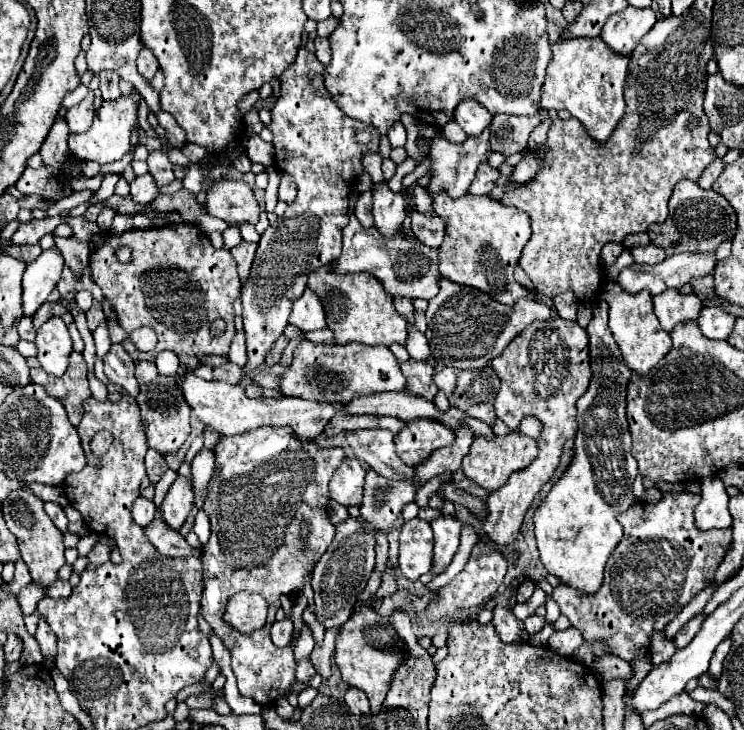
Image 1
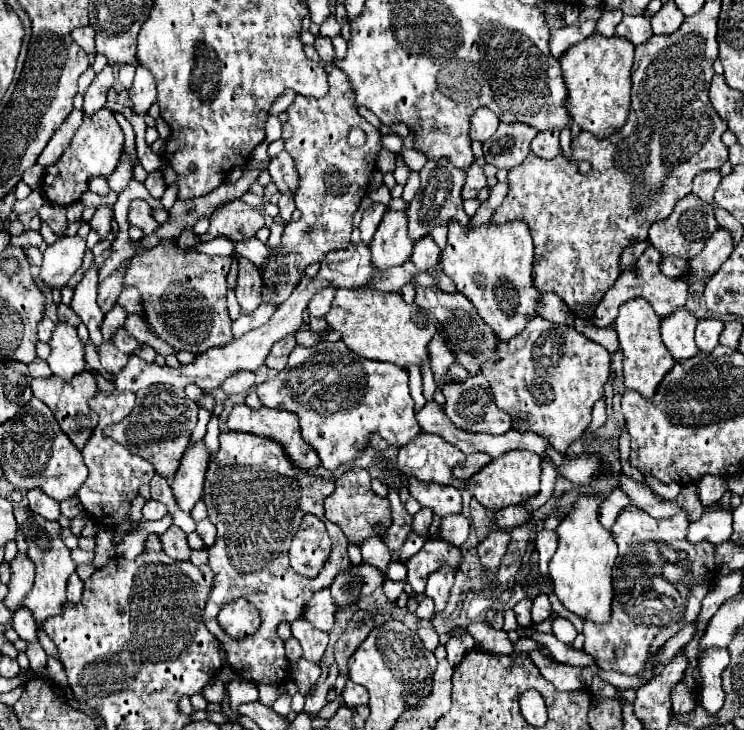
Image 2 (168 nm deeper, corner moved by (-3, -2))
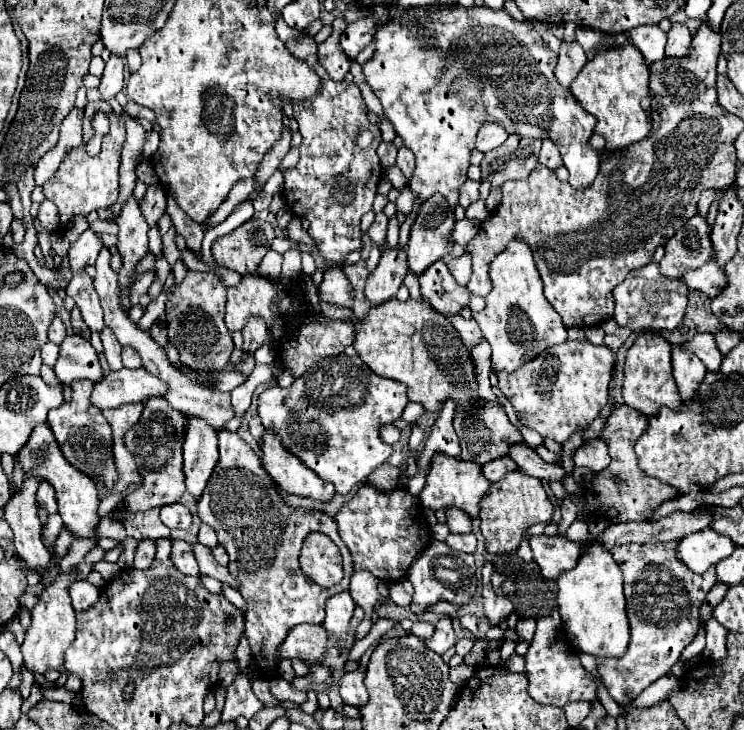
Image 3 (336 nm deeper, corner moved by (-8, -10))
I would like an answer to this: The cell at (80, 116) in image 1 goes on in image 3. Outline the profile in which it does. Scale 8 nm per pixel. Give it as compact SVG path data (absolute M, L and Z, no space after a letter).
M110 55L104 67L104 75L100 79L100 95L104 101L108 101L118 91L122 91L122 87L124 87L124 61L122 57Z

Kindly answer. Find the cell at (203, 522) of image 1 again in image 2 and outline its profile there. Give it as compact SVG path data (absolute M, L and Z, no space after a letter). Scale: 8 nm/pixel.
M203 519L203 521L197 523L197 533L199 533L199 537L203 539L205 545L211 545L215 541L215 527L211 525L209 519Z

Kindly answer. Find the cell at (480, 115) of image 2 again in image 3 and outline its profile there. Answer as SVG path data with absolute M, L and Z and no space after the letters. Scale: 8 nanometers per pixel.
M486 123L486 125L482 125L480 131L478 131L476 149L482 151L482 153L488 153L488 151L500 147L500 145L506 141L506 137L508 137L508 133L506 133L502 127L498 127L498 125L494 125L494 123Z

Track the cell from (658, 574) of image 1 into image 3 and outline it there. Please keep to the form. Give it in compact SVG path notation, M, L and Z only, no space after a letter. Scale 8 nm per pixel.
M678 541L648 545L628 543L612 549L612 557L624 573L624 595L632 641L622 659L598 659L598 671L610 697L618 705L628 705L648 685L664 677L698 633L698 609L716 583L716 571L714 567L704 575L688 571L674 555L676 545Z

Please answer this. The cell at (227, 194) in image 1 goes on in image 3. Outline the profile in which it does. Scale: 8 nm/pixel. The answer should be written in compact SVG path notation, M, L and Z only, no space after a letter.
M250 219L232 233L218 237L212 245L212 257L226 269L240 275L252 275L270 249L274 237L274 229L268 221Z

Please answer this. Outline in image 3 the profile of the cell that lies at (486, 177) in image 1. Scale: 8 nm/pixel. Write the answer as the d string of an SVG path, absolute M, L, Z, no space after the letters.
M466 181L462 187L460 187L460 205L462 207L468 207L472 205L474 201L478 201L478 187L480 187L480 181Z

